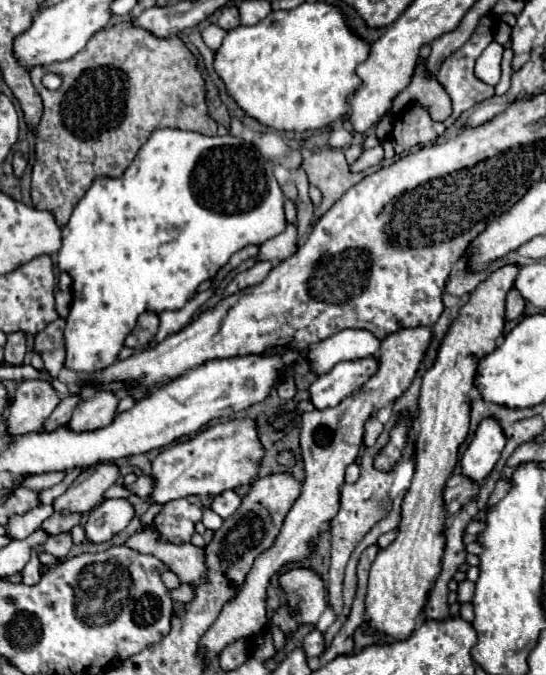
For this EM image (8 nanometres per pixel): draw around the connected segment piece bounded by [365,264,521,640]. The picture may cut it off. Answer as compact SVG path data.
M505 264L469 294L439 344L433 366L427 368L423 376L415 440L415 476L403 498L399 534L387 548L379 550L369 572L369 590L365 598L369 632L379 630L395 640L407 638L417 624L427 592L439 576L445 548L443 532L449 518L445 516L445 504L441 504L441 488L445 488L445 480L453 474L459 446L467 438L469 392L475 386L479 362L497 348L497 338L503 336L505 296L513 288L519 270L519 264Z

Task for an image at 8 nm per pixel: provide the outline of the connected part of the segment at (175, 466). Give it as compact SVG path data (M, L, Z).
M235 418L227 422L219 422L201 430L195 438L177 442L175 446L163 450L153 460L153 478L155 490L151 500L157 504L167 504L177 498L185 496L207 496L207 494L221 494L225 490L235 490L241 484L251 484L263 460L263 444L257 434L257 422L251 418Z

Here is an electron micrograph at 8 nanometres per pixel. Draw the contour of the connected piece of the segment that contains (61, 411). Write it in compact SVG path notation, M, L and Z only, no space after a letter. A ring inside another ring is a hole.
M69 394L67 398L63 398L59 402L59 406L53 410L53 414L49 416L49 420L45 422L45 430L53 430L61 424L67 424L71 420L71 414L73 414L73 408L81 402L81 396L79 394Z

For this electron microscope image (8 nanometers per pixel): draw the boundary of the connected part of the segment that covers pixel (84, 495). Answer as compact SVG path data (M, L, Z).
M103 462L93 468L83 470L83 474L71 484L71 488L59 496L53 506L65 514L69 512L89 512L103 502L103 494L119 478L119 466L113 462Z

